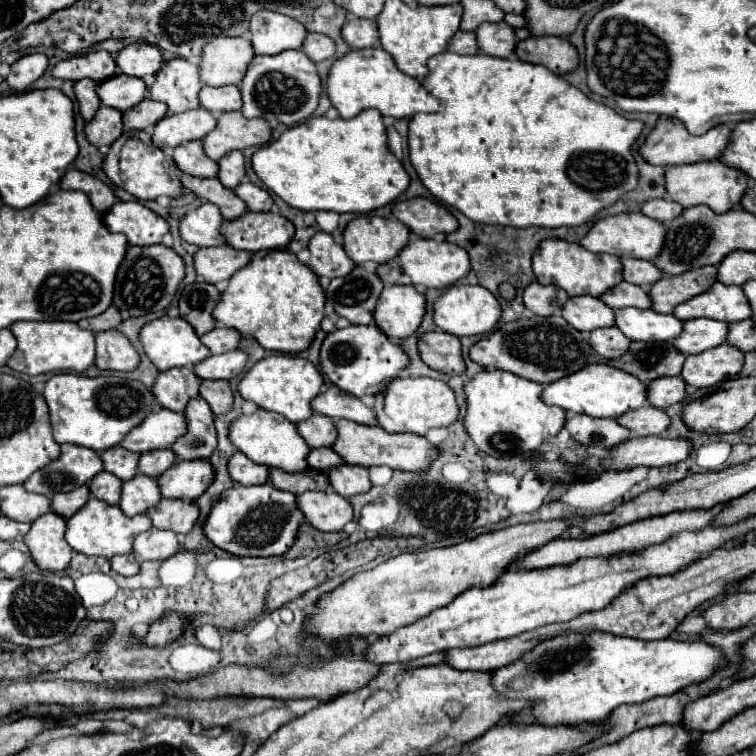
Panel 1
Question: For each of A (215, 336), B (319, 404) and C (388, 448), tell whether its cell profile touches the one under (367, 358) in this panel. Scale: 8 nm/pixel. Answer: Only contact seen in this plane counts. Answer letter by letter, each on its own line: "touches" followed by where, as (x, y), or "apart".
A: apart
B: touches (348, 392)
C: apart

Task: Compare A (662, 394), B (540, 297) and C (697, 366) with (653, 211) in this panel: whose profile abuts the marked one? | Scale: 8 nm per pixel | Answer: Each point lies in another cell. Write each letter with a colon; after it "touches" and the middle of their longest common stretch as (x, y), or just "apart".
A: apart
B: apart
C: apart

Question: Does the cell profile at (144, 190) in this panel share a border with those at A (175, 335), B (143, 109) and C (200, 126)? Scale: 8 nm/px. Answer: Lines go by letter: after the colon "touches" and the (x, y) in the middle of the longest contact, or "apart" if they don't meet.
A: apart
B: touches (136, 129)
C: touches (154, 144)

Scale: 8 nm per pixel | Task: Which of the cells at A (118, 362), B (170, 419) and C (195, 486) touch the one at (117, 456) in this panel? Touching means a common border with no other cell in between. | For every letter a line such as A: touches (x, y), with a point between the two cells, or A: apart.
A: apart
B: touches (128, 450)
C: apart

